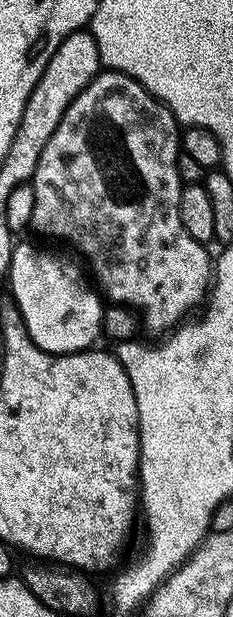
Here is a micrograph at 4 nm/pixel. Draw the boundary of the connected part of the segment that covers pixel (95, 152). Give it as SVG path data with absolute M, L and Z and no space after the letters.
M104 70L88 83L86 90L82 90L82 94L74 98L74 102L70 102L66 114L62 114L62 122L58 122L58 130L50 134L50 142L46 142L46 150L42 150L42 158L38 158L38 170L34 170L30 181L34 186L34 218L30 225L31 231L41 232L44 236L53 236L56 240L65 240L66 243L73 244L84 255L83 263L90 269L90 276L95 287L111 303L123 304L125 308L135 310L143 327L149 328L152 332L160 332L159 334L167 333L177 327L191 313L188 312L191 308L199 309L203 305L212 287L214 275L213 253L208 253L209 249L205 245L190 238L190 234L186 234L186 226L182 226L182 214L178 214L182 185L176 163L182 151L181 131L181 125L176 123L170 109L161 100L155 100L138 81L130 78L124 72Z

